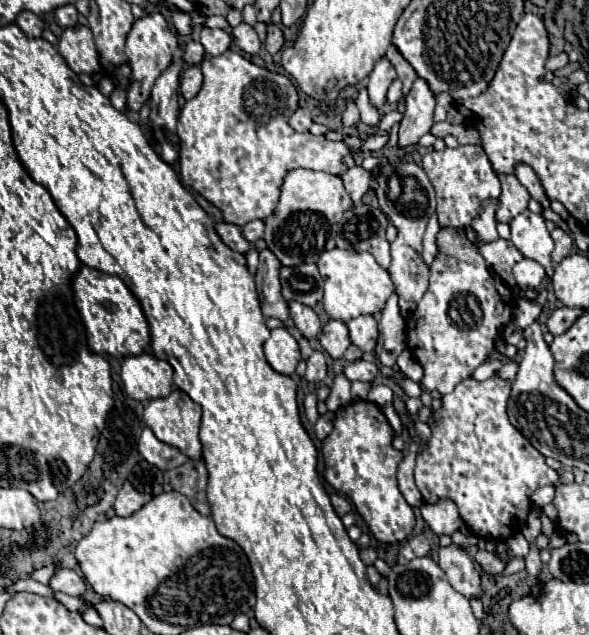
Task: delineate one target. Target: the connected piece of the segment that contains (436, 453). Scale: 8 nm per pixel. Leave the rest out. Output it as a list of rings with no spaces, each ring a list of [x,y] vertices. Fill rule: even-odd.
[[[493,374],[489,380],[483,380],[483,382],[479,382],[479,380],[475,380],[475,378],[467,378],[467,380],[463,380],[461,384],[457,384],[453,392],[449,392],[449,394],[445,394],[445,396],[441,398],[441,408],[435,410],[435,412],[429,416],[427,424],[429,424],[429,428],[431,428],[431,438],[427,440],[427,446],[423,448],[423,452],[417,454],[417,460],[415,460],[415,484],[417,484],[417,488],[419,488],[421,496],[423,496],[423,500],[425,500],[427,504],[435,504],[437,500],[453,500],[453,502],[457,504],[457,508],[459,508],[459,514],[461,514],[463,522],[469,526],[469,530],[471,530],[475,536],[481,536],[481,538],[487,538],[487,540],[495,540],[495,542],[507,540],[507,538],[511,538],[513,534],[521,532],[521,528],[523,528],[525,522],[527,522],[527,514],[529,514],[529,510],[531,510],[531,494],[533,494],[537,488],[555,486],[557,480],[559,480],[559,474],[557,474],[553,468],[549,468],[549,466],[545,464],[545,456],[543,456],[541,452],[537,452],[537,450],[531,446],[531,442],[509,422],[509,416],[507,416],[507,400],[509,400],[511,388],[513,388],[513,382],[511,382],[511,380],[503,380],[499,374]]]

